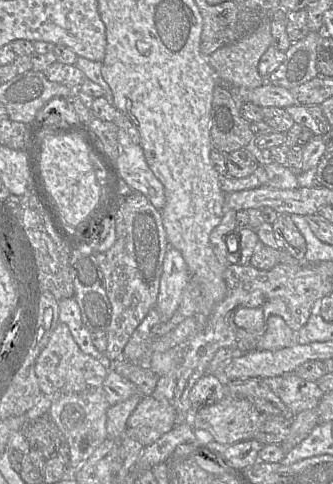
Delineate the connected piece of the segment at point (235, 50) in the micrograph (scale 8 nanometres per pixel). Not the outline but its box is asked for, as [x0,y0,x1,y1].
[208,22,271,88]

